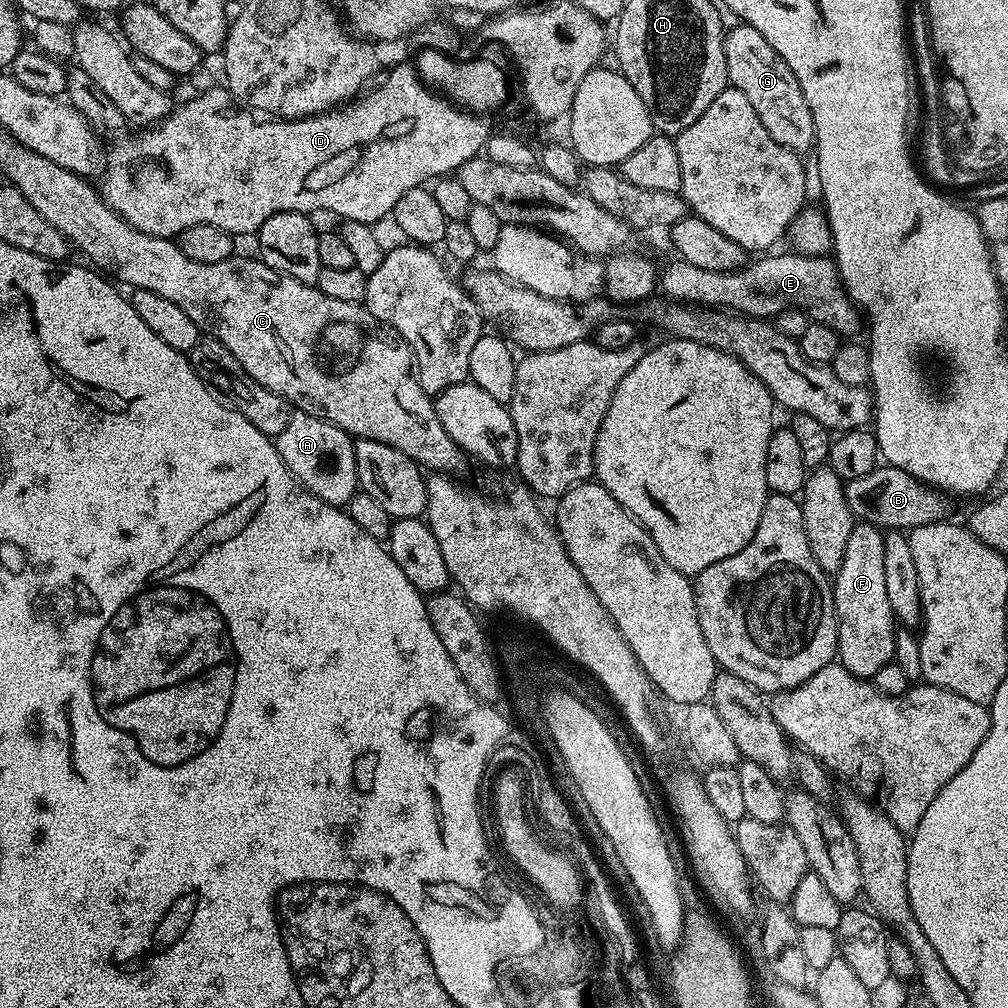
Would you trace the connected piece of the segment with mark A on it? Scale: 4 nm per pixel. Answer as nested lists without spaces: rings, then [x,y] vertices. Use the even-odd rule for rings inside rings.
[[[296,410],[293,411],[290,422],[286,422],[286,430],[275,436],[274,443],[282,462],[292,472],[292,477],[310,494],[322,498],[322,502],[346,506],[350,498],[356,495],[356,445],[353,437],[343,432],[337,424],[309,412]]]

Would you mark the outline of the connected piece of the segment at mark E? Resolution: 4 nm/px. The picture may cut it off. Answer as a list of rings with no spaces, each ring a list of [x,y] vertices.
[[[785,250],[775,254],[764,254],[753,262],[745,263],[743,268],[734,272],[715,272],[714,270],[698,270],[698,266],[690,266],[690,262],[679,258],[672,258],[658,276],[658,288],[669,301],[695,304],[705,308],[727,310],[741,316],[755,316],[757,318],[774,318],[787,308],[800,308],[808,315],[809,321],[830,326],[830,330],[839,332],[841,337],[852,338],[856,331],[862,328],[862,312],[852,303],[848,292],[842,286],[840,275],[836,269],[835,259],[827,255],[802,256],[798,252]]]

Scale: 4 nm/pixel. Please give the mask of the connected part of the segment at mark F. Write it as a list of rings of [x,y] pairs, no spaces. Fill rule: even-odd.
[[[853,523],[842,566],[834,573],[832,601],[836,607],[836,646],[839,663],[859,680],[868,680],[882,666],[893,663],[898,621],[886,598],[886,573],[882,567],[884,532],[874,524]]]

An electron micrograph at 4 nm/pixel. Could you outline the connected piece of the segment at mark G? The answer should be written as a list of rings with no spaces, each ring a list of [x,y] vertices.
[[[741,22],[725,31],[724,53],[731,87],[746,94],[750,106],[754,106],[754,114],[762,118],[766,134],[770,134],[774,142],[786,146],[786,150],[797,154],[811,153],[816,143],[816,131],[810,106],[806,106],[806,98],[802,94],[798,78],[794,78],[794,70],[786,66],[774,46],[770,46],[770,42],[766,42],[766,38],[762,38],[754,26]]]

